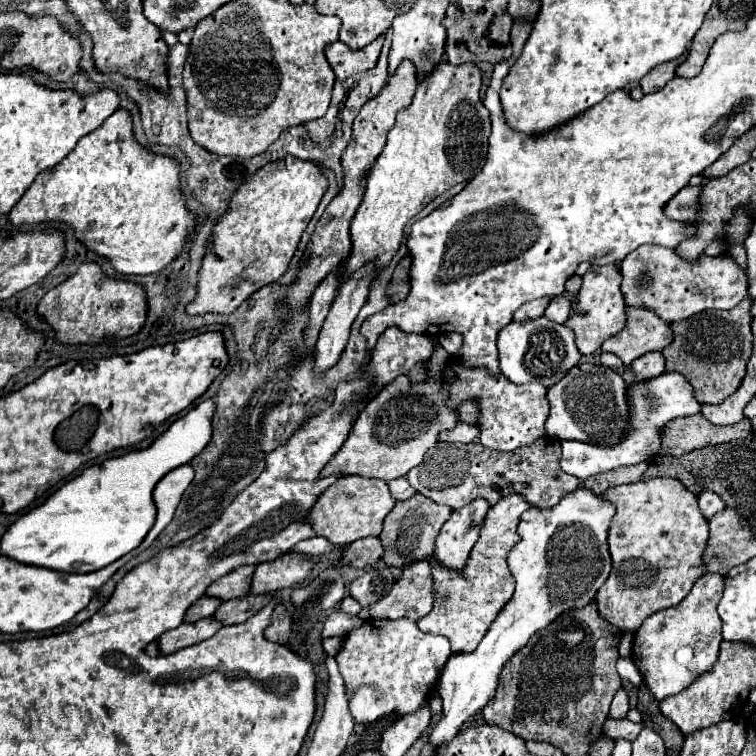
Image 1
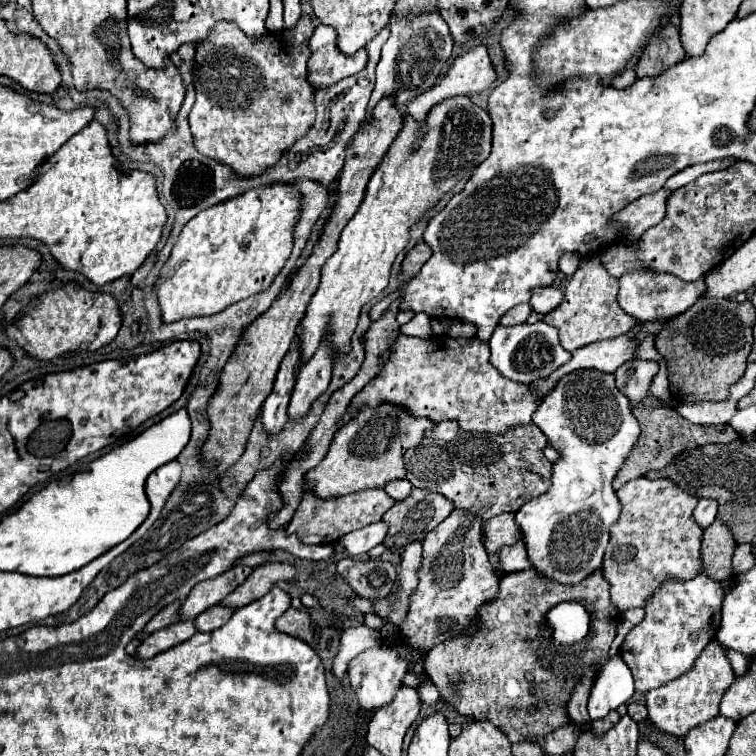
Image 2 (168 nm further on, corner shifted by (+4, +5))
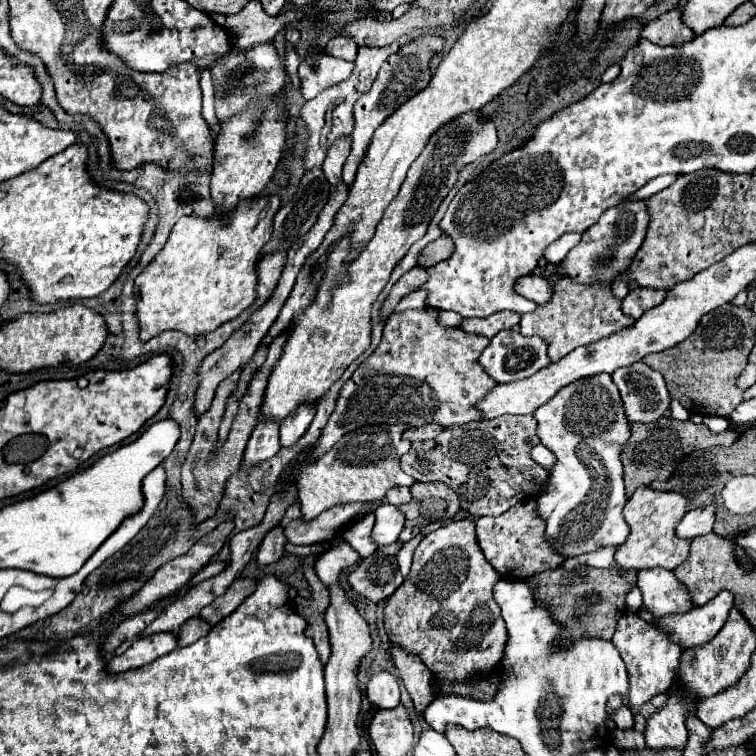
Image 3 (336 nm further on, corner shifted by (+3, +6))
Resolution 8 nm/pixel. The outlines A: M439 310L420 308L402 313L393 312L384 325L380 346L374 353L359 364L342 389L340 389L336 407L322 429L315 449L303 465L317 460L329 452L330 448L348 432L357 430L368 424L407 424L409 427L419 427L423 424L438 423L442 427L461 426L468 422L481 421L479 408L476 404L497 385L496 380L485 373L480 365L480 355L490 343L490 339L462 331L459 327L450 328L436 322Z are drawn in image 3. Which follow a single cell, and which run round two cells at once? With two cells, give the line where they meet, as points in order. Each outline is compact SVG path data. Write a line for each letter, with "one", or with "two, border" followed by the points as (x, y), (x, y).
A: one

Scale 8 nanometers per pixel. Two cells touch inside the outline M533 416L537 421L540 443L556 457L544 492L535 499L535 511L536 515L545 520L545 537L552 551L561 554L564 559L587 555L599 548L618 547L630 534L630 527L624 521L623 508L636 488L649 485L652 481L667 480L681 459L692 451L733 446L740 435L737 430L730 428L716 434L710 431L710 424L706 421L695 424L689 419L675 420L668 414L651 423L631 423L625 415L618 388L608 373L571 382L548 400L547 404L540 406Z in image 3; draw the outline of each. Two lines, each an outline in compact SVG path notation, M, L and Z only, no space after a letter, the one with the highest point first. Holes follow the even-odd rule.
M608 373L580 378L561 389L556 396L540 406L534 414L537 421L537 436L540 443L556 457L544 492L535 499L536 515L545 520L546 541L552 551L570 559L596 552L599 548L616 546L627 540L630 527L623 517L623 508L628 501L623 481L624 467L621 451L631 438L631 422L625 415L618 388Z
M668 414L651 423L631 423L631 438L621 451L621 463L624 467L623 481L626 497L632 497L636 488L649 485L652 481L664 481L670 478L675 468L685 457L695 450L705 450L716 446L733 446L740 433L727 429L716 434L710 431L710 424L695 424L692 420L675 420Z

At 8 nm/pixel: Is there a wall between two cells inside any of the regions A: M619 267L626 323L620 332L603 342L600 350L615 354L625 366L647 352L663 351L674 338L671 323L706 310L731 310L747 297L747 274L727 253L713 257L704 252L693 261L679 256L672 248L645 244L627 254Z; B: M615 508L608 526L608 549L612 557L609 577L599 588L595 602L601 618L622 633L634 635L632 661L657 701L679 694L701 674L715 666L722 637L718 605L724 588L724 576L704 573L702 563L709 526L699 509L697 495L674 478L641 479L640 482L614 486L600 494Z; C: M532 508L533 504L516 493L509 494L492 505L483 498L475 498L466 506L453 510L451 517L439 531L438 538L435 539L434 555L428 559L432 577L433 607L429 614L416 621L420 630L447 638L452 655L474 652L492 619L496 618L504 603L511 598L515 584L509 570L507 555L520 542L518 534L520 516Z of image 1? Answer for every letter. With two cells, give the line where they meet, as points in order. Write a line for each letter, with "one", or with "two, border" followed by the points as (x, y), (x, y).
A: two, border (626, 307), (647, 307), (670, 324)
B: two, border (705, 574), (674, 605), (652, 613), (634, 634)
C: two, border (490, 505), (484, 514), (478, 537), (461, 567), (449, 568), (433, 555)

